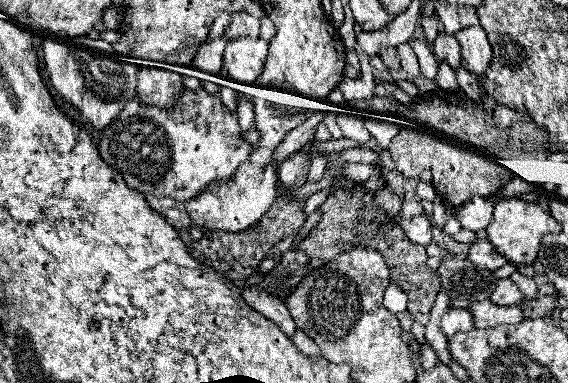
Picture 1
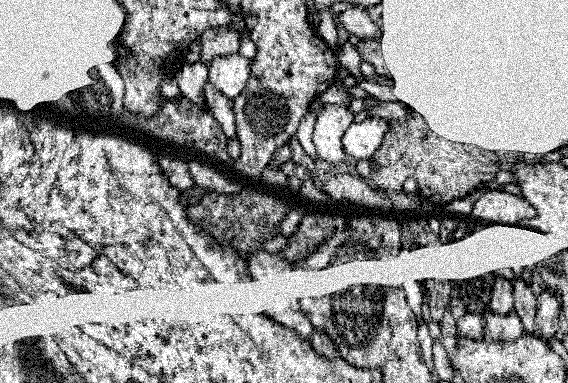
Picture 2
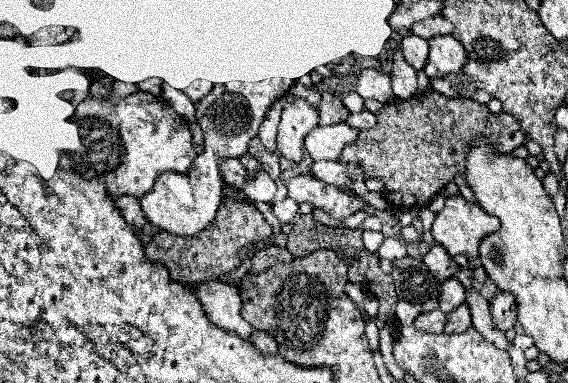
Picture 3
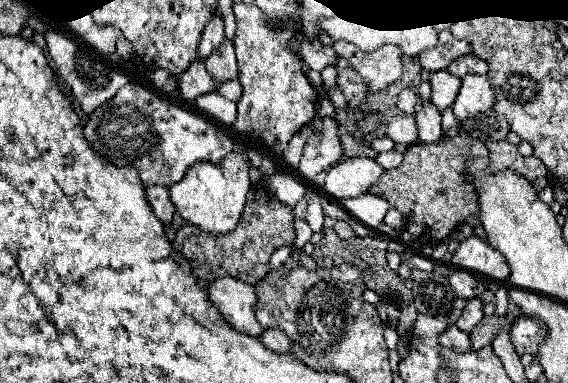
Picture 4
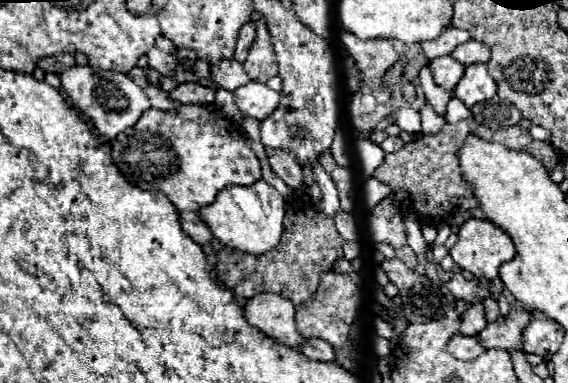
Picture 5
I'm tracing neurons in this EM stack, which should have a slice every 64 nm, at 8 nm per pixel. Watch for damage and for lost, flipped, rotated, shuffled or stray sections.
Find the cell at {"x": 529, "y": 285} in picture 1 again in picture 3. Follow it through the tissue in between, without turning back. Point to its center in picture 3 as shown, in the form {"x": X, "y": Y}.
{"x": 482, "y": 320}

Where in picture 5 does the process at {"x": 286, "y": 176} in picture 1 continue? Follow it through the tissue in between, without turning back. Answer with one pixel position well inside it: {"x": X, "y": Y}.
{"x": 286, "y": 166}

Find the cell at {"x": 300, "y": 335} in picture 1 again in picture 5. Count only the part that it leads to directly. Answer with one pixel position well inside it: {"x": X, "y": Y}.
{"x": 316, "y": 349}

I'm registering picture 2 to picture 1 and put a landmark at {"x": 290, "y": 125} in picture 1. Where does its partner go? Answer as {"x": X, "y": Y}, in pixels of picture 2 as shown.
{"x": 269, "y": 144}

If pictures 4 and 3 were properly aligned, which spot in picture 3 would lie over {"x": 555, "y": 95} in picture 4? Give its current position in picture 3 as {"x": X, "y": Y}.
{"x": 523, "y": 51}

